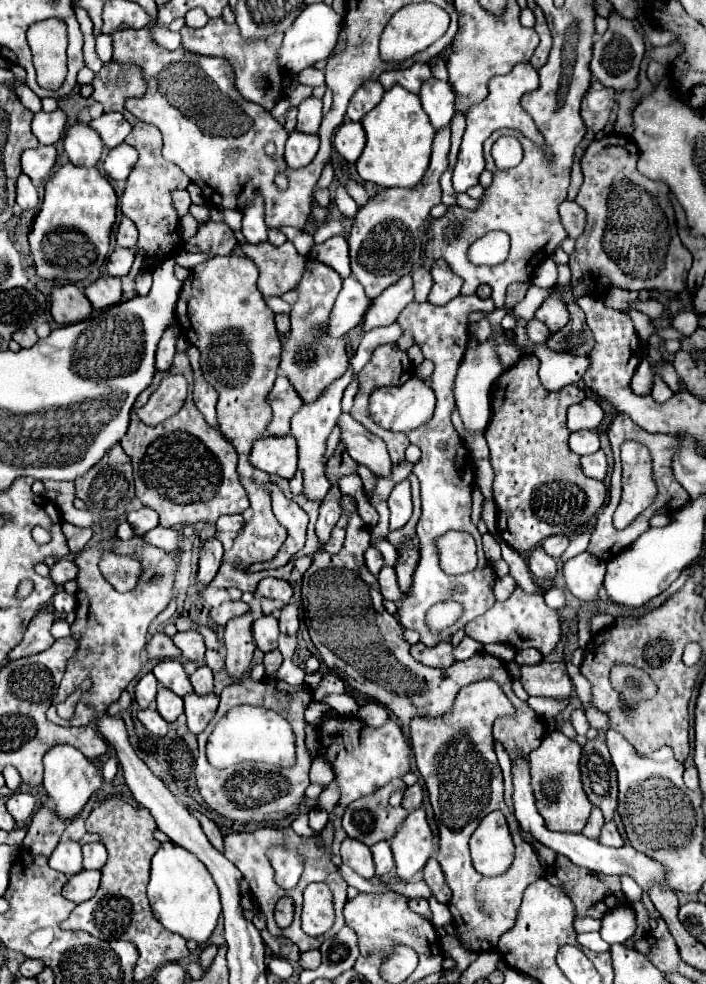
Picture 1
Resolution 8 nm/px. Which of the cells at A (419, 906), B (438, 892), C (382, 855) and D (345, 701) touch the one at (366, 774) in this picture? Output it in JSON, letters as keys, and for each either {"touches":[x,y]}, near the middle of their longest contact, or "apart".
{"A":"apart","B":"apart","C":"apart","D":{"touches":[348,715]}}

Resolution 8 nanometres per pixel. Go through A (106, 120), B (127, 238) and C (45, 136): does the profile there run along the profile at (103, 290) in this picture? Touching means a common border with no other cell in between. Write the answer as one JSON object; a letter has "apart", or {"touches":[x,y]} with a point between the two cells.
{"A":"apart","B":"apart","C":"apart"}

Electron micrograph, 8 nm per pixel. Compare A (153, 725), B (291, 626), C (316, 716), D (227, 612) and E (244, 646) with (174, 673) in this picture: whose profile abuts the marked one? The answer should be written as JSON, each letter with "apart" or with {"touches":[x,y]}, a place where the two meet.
{"A":"apart","B":"apart","C":"apart","D":"apart","E":"apart"}

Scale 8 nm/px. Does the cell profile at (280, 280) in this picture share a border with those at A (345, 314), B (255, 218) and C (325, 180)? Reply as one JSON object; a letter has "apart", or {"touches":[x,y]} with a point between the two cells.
{"A":"apart","B":{"touches":[257,244]},"C":"apart"}

